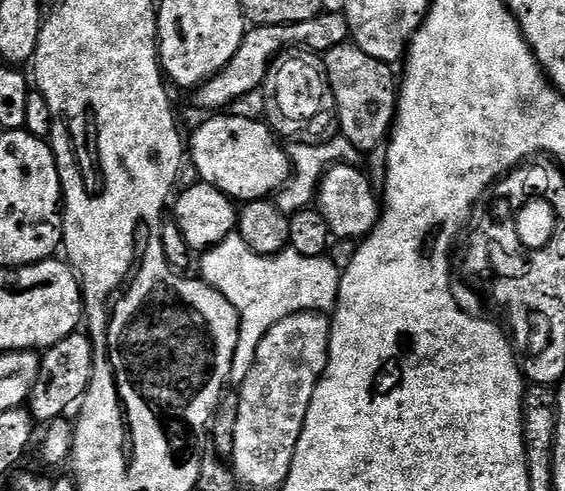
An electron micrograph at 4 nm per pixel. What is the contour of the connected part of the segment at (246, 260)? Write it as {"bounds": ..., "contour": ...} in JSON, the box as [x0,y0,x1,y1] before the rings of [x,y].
{"bounds":[199,235,358,346],"contour":[[[234,235],[216,245],[214,249],[204,250],[200,254],[201,270],[199,270],[199,276],[202,281],[206,281],[208,285],[215,287],[215,291],[219,291],[235,307],[235,311],[241,316],[242,322],[253,321],[253,338],[251,341],[256,346],[263,343],[267,331],[271,331],[271,327],[275,327],[275,323],[279,323],[291,315],[296,313],[328,314],[336,309],[341,274],[349,266],[351,259],[355,259],[357,246],[358,242],[353,239],[338,240],[331,249],[333,261],[329,261],[328,256],[308,257],[307,255],[299,255],[290,248],[273,257],[264,257],[255,251],[251,251],[251,247],[247,247],[247,243],[243,243],[241,237]]]}

